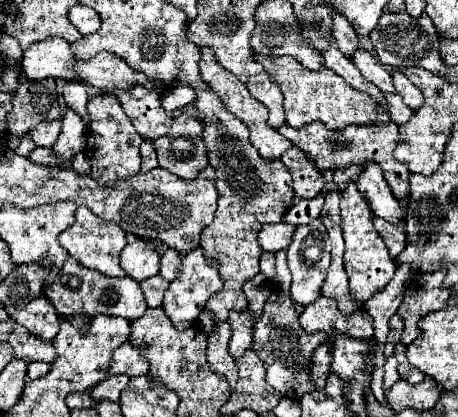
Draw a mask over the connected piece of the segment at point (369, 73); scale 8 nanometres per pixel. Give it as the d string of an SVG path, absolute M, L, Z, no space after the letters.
M363 48L355 50L351 60L361 70L363 78L369 80L371 84L375 84L381 92L395 92L393 82L391 82L391 74L385 70L383 64L375 62L375 58L367 50L363 50Z

